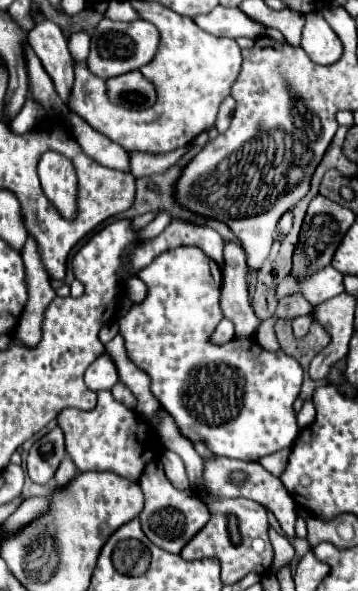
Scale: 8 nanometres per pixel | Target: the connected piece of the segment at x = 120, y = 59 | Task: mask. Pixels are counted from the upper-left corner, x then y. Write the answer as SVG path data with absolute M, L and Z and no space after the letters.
M103 17L91 35L91 53L87 59L87 67L89 71L93 71L93 75L101 79L117 77L121 73L129 73L147 65L155 57L157 47L159 47L159 31L153 23L145 19L123 23Z

